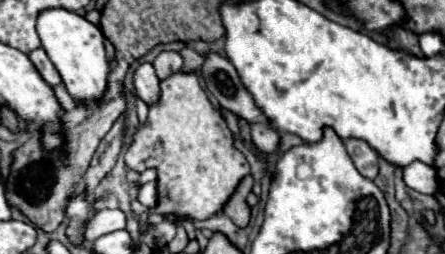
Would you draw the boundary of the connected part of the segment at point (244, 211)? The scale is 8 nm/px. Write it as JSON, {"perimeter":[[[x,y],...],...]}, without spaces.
{"perimeter":[[[245,176],[245,178],[239,182],[237,190],[233,192],[233,196],[231,196],[231,198],[227,200],[227,204],[223,206],[223,212],[225,212],[237,226],[247,226],[247,222],[249,222],[251,208],[247,206],[245,198],[247,198],[247,194],[251,192],[251,188],[253,188],[253,176]]]}

